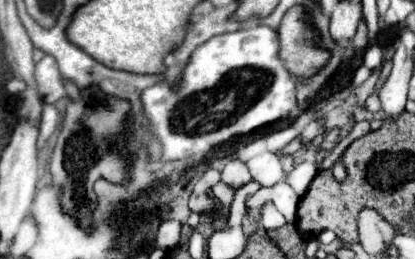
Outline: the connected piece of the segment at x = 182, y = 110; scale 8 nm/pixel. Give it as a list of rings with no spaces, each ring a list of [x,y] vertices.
[[[251,25],[235,33],[225,33],[209,39],[195,49],[187,67],[183,69],[181,87],[169,87],[159,83],[143,91],[143,111],[149,117],[151,131],[163,143],[165,159],[185,159],[185,157],[203,157],[215,145],[225,143],[235,135],[245,135],[261,125],[279,121],[283,117],[297,113],[295,101],[295,81],[285,69],[285,61],[279,55],[279,43],[273,41],[273,29],[267,25]]]

